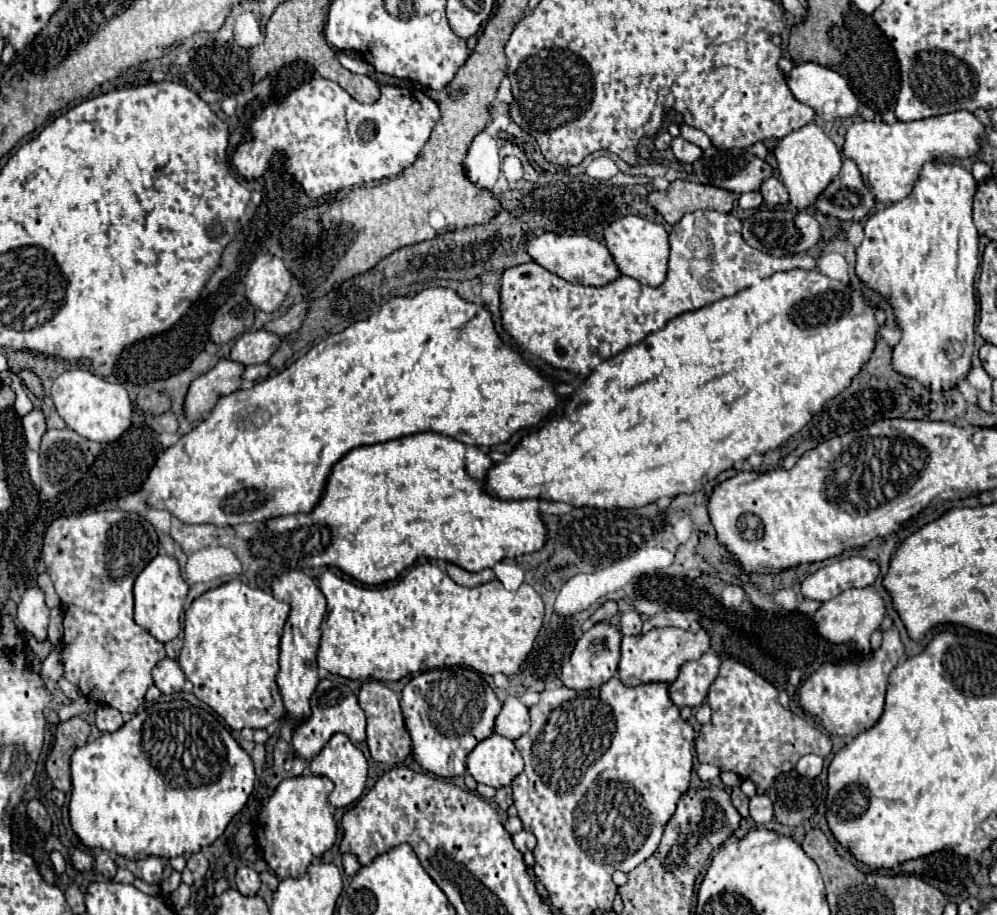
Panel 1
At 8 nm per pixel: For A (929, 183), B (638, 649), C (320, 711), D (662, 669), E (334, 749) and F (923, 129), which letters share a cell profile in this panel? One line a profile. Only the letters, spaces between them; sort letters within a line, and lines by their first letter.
A
B D
C
E
F

